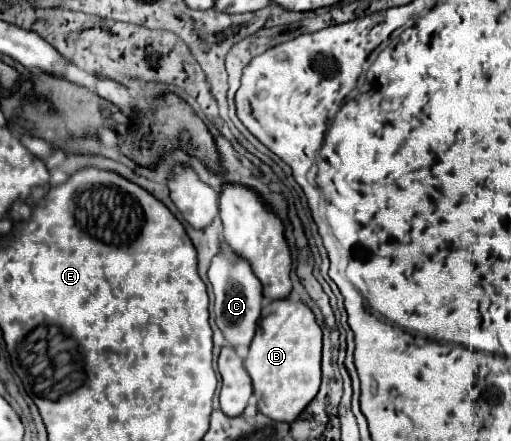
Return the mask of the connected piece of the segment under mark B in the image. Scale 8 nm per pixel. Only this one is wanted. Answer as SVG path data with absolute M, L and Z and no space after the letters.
M276 300L262 308L258 332L250 344L244 368L252 378L258 410L270 420L294 422L314 400L320 388L320 356L322 356L322 330L314 320L312 310L298 302Z

